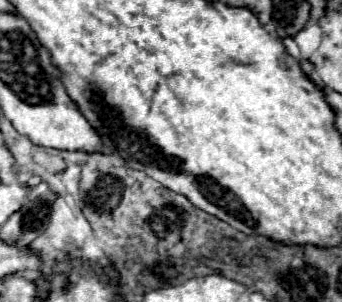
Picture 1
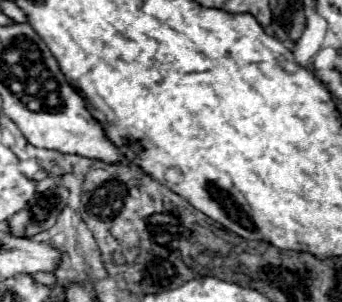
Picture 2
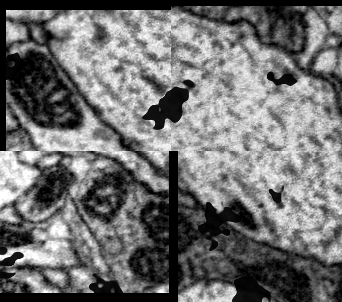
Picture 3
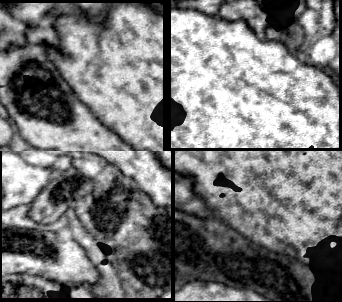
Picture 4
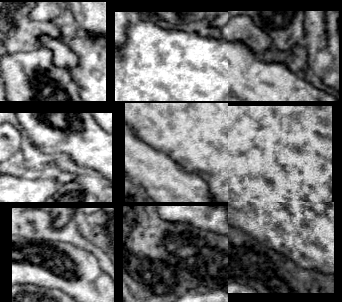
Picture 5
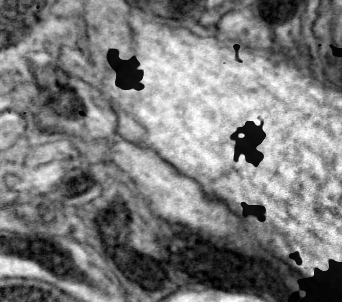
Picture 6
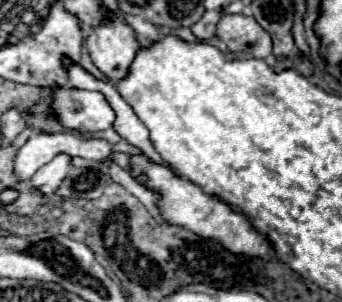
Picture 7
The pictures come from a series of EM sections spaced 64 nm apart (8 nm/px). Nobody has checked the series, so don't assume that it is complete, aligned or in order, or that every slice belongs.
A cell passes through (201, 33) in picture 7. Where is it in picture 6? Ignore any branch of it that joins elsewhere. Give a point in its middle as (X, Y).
(213, 15)

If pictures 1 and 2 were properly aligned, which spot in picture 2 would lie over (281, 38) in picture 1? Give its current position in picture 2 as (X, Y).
(281, 38)

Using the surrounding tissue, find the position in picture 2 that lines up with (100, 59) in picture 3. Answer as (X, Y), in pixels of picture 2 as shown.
(94, 49)

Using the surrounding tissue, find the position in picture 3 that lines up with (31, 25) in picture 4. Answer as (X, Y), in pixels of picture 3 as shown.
(46, 32)

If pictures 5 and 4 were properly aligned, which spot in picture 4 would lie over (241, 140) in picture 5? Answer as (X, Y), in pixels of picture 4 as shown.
(248, 131)

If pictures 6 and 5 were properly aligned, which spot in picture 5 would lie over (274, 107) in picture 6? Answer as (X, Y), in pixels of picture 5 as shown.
(263, 112)

